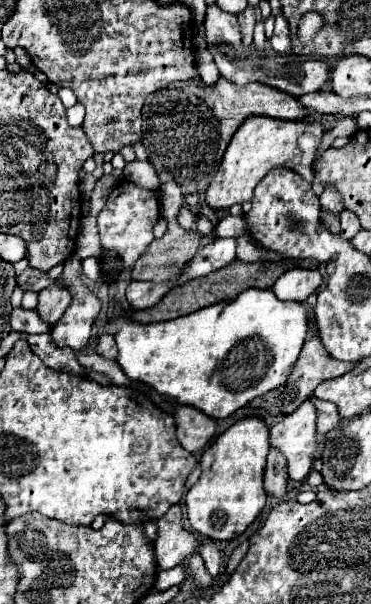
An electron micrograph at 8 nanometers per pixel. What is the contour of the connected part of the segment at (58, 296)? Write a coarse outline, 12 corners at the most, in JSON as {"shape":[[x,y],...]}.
{"shape":[[62,285],[38,293],[38,313],[54,325],[72,295]]}

